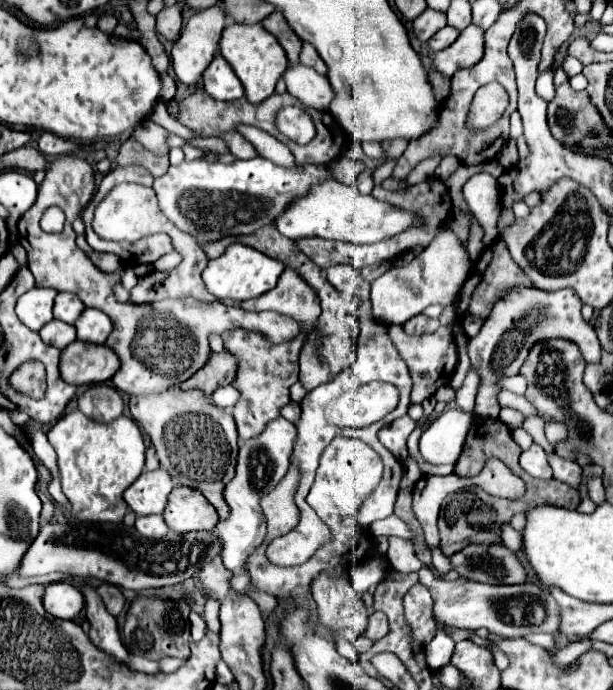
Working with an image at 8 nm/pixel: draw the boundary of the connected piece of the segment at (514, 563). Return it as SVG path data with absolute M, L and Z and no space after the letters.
M468 545L450 557L452 569L470 581L490 585L514 585L524 583L526 571L518 563L516 555L504 545Z

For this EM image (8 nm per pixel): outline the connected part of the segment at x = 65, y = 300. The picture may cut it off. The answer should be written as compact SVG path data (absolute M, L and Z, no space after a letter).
M58 293L54 301L54 317L64 323L76 323L84 309L84 303L72 293Z

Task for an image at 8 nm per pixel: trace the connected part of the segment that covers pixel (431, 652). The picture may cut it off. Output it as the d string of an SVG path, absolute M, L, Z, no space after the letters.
M438 631L438 635L426 645L426 663L430 669L438 669L450 663L454 651L454 641L446 633Z

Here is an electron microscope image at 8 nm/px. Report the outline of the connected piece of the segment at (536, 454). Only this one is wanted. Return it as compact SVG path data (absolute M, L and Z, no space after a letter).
M532 443L530 449L522 451L520 455L520 465L526 473L530 473L532 477L538 479L552 479L552 469L548 465L548 457L544 453L544 449L538 443Z

